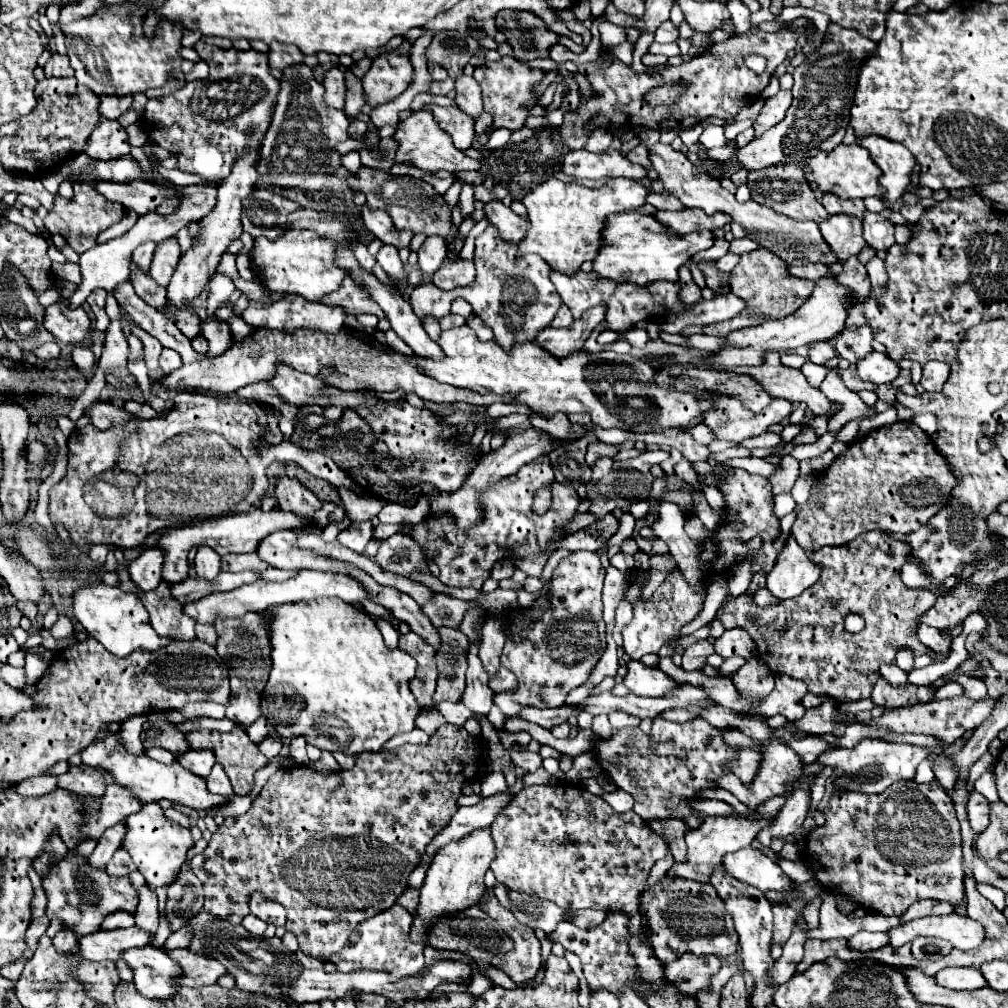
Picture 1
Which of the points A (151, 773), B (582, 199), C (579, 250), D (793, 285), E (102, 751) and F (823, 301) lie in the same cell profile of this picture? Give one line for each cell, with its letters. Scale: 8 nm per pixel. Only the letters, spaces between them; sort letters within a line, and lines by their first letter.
A E
B C
D
F

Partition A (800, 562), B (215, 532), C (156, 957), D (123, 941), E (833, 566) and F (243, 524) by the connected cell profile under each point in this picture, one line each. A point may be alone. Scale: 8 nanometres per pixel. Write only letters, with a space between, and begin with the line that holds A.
A
B F
C
D
E

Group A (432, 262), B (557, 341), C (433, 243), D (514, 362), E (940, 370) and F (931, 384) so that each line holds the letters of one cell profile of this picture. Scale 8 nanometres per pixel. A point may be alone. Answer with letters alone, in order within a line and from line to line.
A C
B
D
E F

